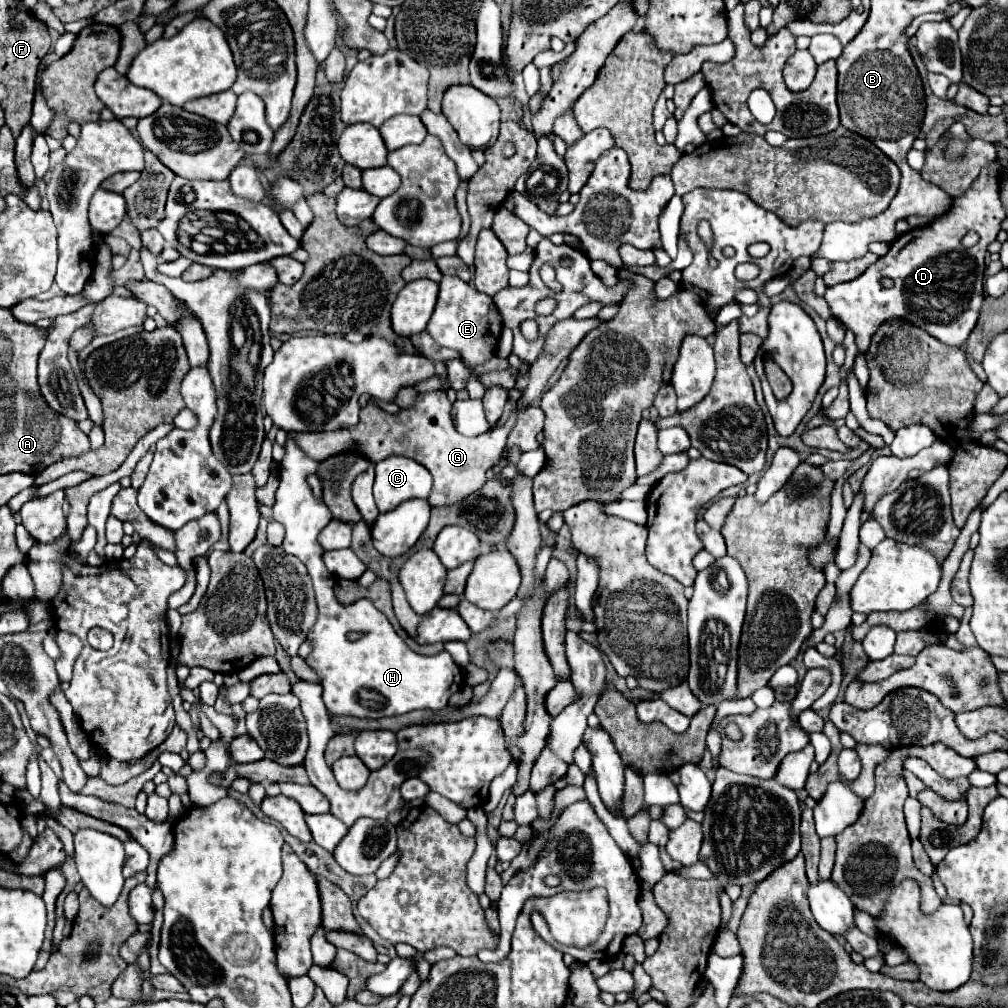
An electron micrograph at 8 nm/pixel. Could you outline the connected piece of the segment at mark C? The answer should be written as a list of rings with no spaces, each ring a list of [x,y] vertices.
[[[392,455],[376,465],[374,499],[380,513],[392,511],[408,499],[428,499],[430,489],[430,471],[414,459]]]

